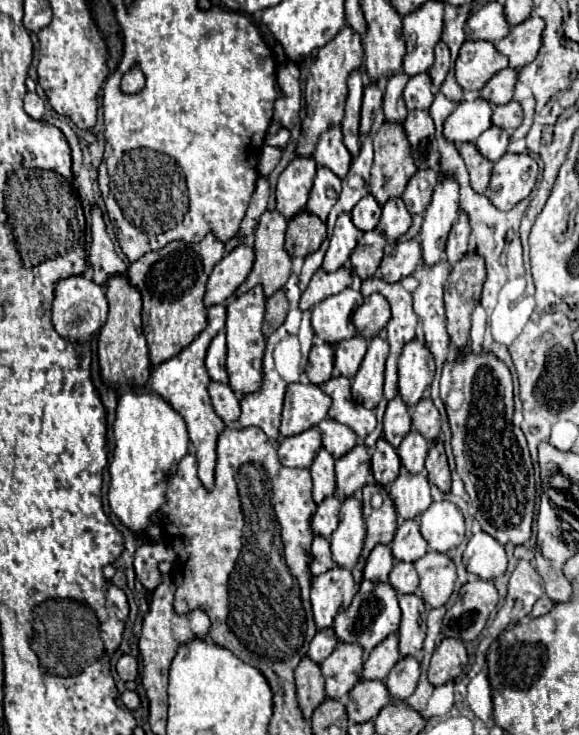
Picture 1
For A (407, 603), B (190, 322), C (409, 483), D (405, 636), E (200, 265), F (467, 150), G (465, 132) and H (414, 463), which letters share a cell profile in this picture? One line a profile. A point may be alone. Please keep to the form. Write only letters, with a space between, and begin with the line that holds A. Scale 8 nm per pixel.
A D
B E
C
F
G
H

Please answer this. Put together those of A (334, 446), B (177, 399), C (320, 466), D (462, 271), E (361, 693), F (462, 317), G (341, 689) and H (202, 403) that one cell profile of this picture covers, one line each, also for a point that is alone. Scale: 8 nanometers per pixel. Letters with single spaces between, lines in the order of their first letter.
A
B H
C
D F
E
G

